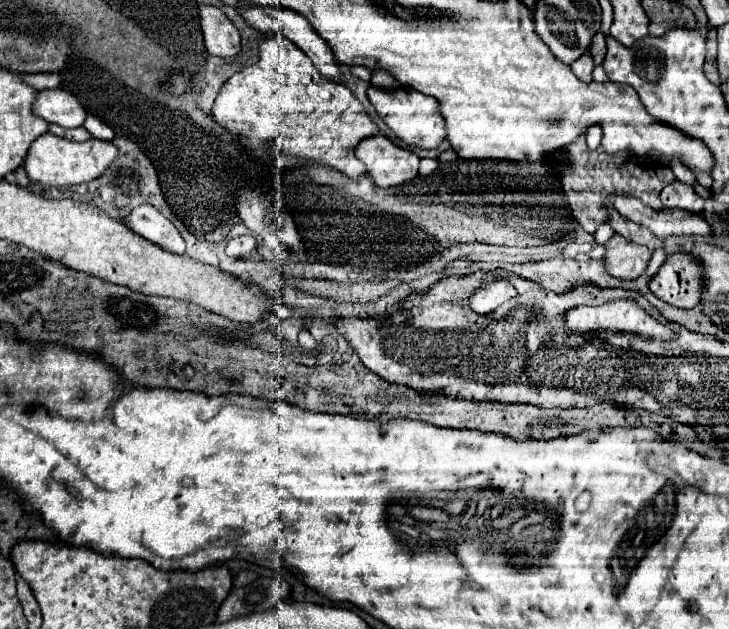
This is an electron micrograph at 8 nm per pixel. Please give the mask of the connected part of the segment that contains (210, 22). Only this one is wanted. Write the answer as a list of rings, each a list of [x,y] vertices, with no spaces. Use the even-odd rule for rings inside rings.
[[[201,5],[199,11],[207,51],[219,57],[235,57],[241,51],[241,35],[237,27],[217,7]]]

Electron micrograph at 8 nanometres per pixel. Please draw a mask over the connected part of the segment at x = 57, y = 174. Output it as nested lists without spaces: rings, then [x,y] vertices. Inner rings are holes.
[[[45,133],[29,145],[23,167],[29,181],[35,185],[41,185],[43,189],[65,187],[65,185],[87,183],[99,177],[107,169],[107,165],[111,165],[111,161],[115,159],[115,153],[117,149],[111,145],[111,141],[89,139],[85,143],[75,143],[75,141],[67,141],[61,137],[53,137],[51,133]]]

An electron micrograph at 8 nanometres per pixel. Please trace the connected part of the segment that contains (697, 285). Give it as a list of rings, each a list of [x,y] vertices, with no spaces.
[[[675,253],[675,257],[669,257],[649,281],[649,291],[673,307],[693,309],[703,295],[701,271],[703,267],[695,257]]]

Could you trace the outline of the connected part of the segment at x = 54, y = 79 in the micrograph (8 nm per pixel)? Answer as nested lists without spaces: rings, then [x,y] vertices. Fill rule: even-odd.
[[[35,73],[35,75],[23,75],[23,81],[41,91],[41,89],[55,89],[55,87],[61,87],[61,79],[57,73]]]

